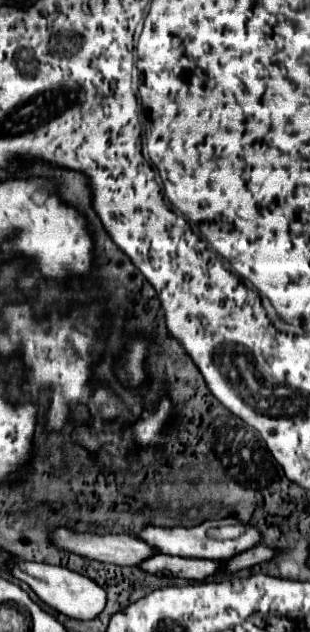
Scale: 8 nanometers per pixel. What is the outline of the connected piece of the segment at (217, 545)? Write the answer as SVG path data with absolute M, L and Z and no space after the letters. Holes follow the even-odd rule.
M226 517L226 519L208 519L196 527L156 527L156 525L146 525L140 529L140 533L136 535L138 539L142 539L146 545L154 547L154 551L160 551L164 555L178 555L178 557L190 557L190 559L210 559L210 561L222 561L222 559L230 559L230 555L238 553L238 551L246 551L252 545L258 545L260 541L260 533L250 527L244 525L240 521L236 521L234 517ZM212 527L240 527L242 533L232 537L232 539L214 539L208 535L208 529Z

